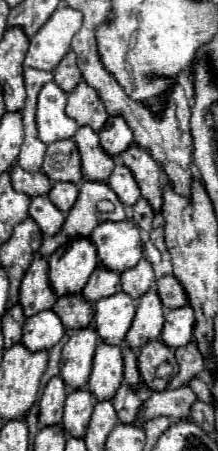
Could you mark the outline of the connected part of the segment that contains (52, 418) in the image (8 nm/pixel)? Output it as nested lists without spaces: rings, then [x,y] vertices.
[[[58,375],[52,377],[40,399],[40,425],[42,427],[62,423],[66,395],[68,395],[68,387],[62,381],[62,377],[58,377]]]

